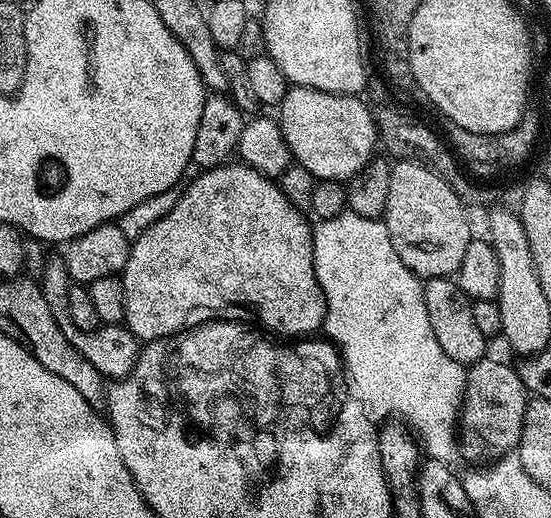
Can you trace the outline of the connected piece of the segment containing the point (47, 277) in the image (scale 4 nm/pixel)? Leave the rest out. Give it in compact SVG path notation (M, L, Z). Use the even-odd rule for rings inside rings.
M50 259L45 267L44 275L39 280L43 298L47 298L47 306L51 306L51 314L55 314L55 322L59 322L59 330L67 334L67 342L95 366L102 376L110 381L116 382L129 375L129 371L135 366L139 355L139 341L134 336L130 328L119 324L102 324L99 328L80 328L75 326L75 321L71 318L71 309L67 306L67 294L69 293L69 271L64 259Z

